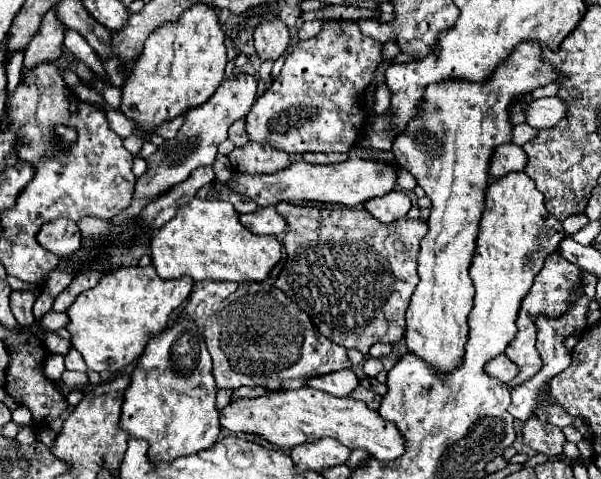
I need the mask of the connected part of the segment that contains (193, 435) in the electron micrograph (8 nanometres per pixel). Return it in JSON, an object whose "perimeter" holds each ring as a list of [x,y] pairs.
{"perimeter":[[[177,317],[167,331],[161,331],[147,343],[139,357],[125,391],[121,427],[135,439],[147,439],[149,457],[155,461],[173,461],[179,455],[199,453],[213,447],[221,431],[215,393],[211,355],[203,343],[203,335],[191,317]]]}

